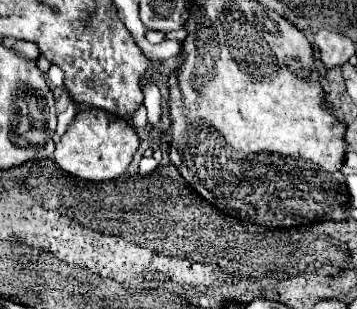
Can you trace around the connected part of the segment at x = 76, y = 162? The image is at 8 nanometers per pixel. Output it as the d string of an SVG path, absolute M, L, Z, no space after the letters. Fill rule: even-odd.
M80 110L72 124L68 126L66 134L60 138L60 144L56 144L56 164L80 178L80 180L92 180L92 182L102 182L102 180L114 180L132 162L132 156L138 150L138 134L136 130L120 116L104 112L104 110Z

